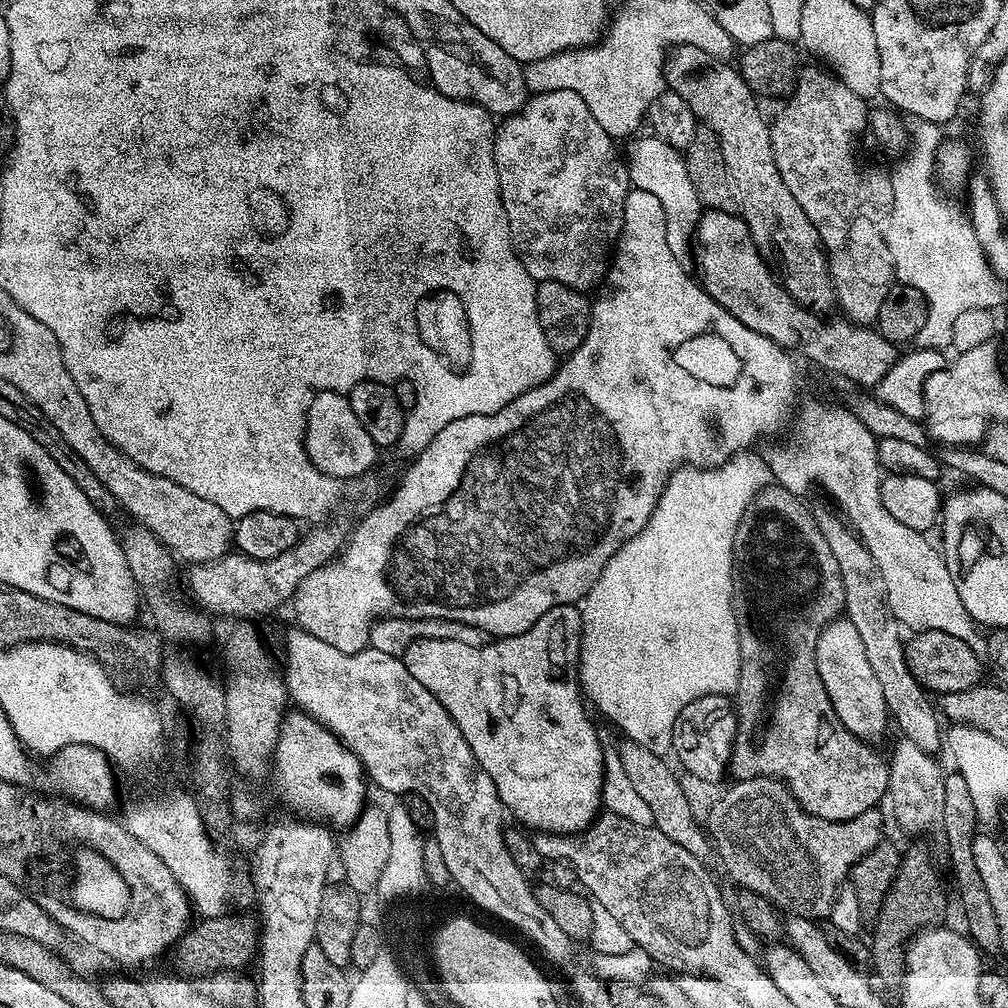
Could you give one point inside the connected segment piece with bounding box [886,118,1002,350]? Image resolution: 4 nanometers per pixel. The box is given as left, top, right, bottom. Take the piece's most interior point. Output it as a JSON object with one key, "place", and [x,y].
{"place":[933,246]}

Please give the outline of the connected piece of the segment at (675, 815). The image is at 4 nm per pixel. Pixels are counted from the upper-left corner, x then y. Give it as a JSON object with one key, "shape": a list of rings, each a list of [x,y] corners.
{"shape":[[[627,738],[621,739],[618,751],[622,758],[622,766],[626,769],[626,774],[630,777],[636,793],[646,801],[646,806],[654,813],[654,827],[662,830],[670,842],[678,842],[682,850],[690,850],[694,858],[707,861],[710,856],[710,840],[705,829],[698,821],[692,817],[692,804],[688,801],[688,796],[684,793],[682,785],[676,781],[674,773],[668,769],[668,760],[665,757],[654,754],[642,746],[638,746],[634,741]]]}

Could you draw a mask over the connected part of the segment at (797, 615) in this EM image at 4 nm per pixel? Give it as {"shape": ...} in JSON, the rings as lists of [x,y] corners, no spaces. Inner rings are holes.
{"shape":[[[773,482],[761,488],[746,517],[746,526],[736,532],[732,547],[732,607],[736,609],[736,625],[738,626],[738,650],[740,651],[740,677],[734,693],[734,711],[736,713],[736,737],[732,747],[732,757],[728,760],[728,772],[736,780],[749,780],[759,776],[770,776],[773,780],[783,782],[796,803],[811,816],[823,820],[849,820],[858,818],[858,814],[866,814],[877,807],[876,803],[888,795],[888,765],[885,757],[875,752],[871,743],[859,740],[854,734],[842,726],[834,706],[830,702],[830,694],[826,694],[826,686],[822,686],[822,678],[816,665],[816,643],[820,632],[831,620],[837,619],[832,614],[832,558],[830,545],[822,538],[822,530],[818,530],[815,515],[804,505],[801,497],[791,493]]]}

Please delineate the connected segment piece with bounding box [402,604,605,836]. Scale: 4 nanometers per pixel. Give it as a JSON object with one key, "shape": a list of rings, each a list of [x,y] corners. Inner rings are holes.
{"shape":[[[563,604],[554,606],[554,610],[546,610],[530,630],[526,630],[517,636],[505,636],[493,639],[491,644],[486,646],[465,646],[462,642],[450,642],[442,638],[426,638],[414,642],[405,650],[402,657],[406,670],[442,702],[444,709],[454,718],[458,730],[462,730],[462,738],[474,750],[474,758],[490,774],[494,786],[498,790],[500,800],[505,806],[507,815],[512,816],[517,825],[531,830],[536,834],[551,834],[553,836],[571,836],[575,833],[584,831],[592,825],[592,821],[602,812],[602,797],[604,794],[604,754],[605,749],[600,748],[600,738],[588,718],[585,703],[582,701],[582,689],[578,679],[578,665],[580,663],[580,608],[575,604]]]}

